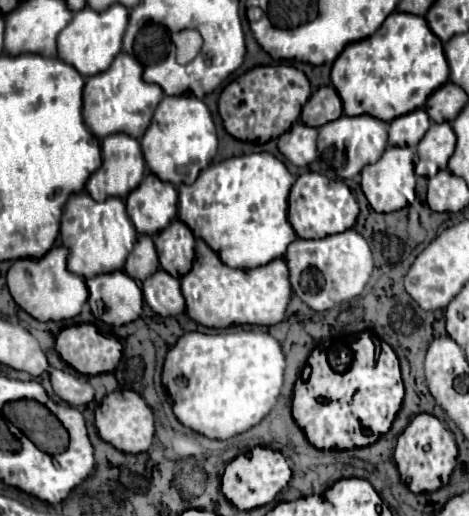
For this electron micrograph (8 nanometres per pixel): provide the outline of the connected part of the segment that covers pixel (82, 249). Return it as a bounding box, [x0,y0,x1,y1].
[60,192,138,278]

